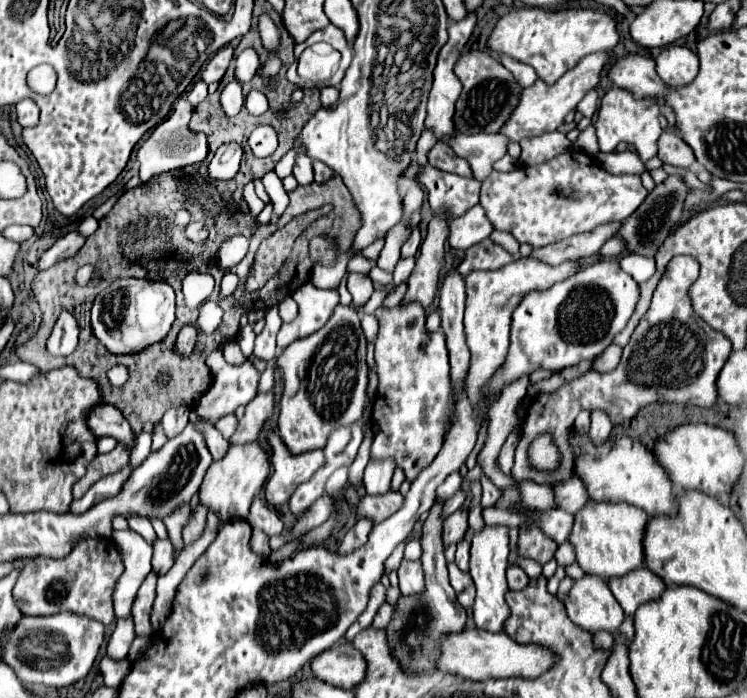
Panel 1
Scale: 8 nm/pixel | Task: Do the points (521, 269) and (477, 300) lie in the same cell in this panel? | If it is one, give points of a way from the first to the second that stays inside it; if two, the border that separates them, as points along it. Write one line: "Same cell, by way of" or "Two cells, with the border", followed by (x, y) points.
Same cell, by way of (499, 281)

